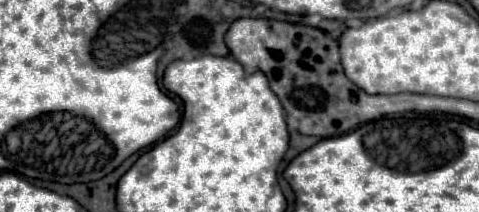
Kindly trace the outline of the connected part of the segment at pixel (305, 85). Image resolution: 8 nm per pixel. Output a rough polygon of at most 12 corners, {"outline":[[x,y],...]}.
{"outline":[[237,19],[231,55],[261,69],[299,133],[345,135],[441,97],[369,95],[339,43],[301,23]]}

